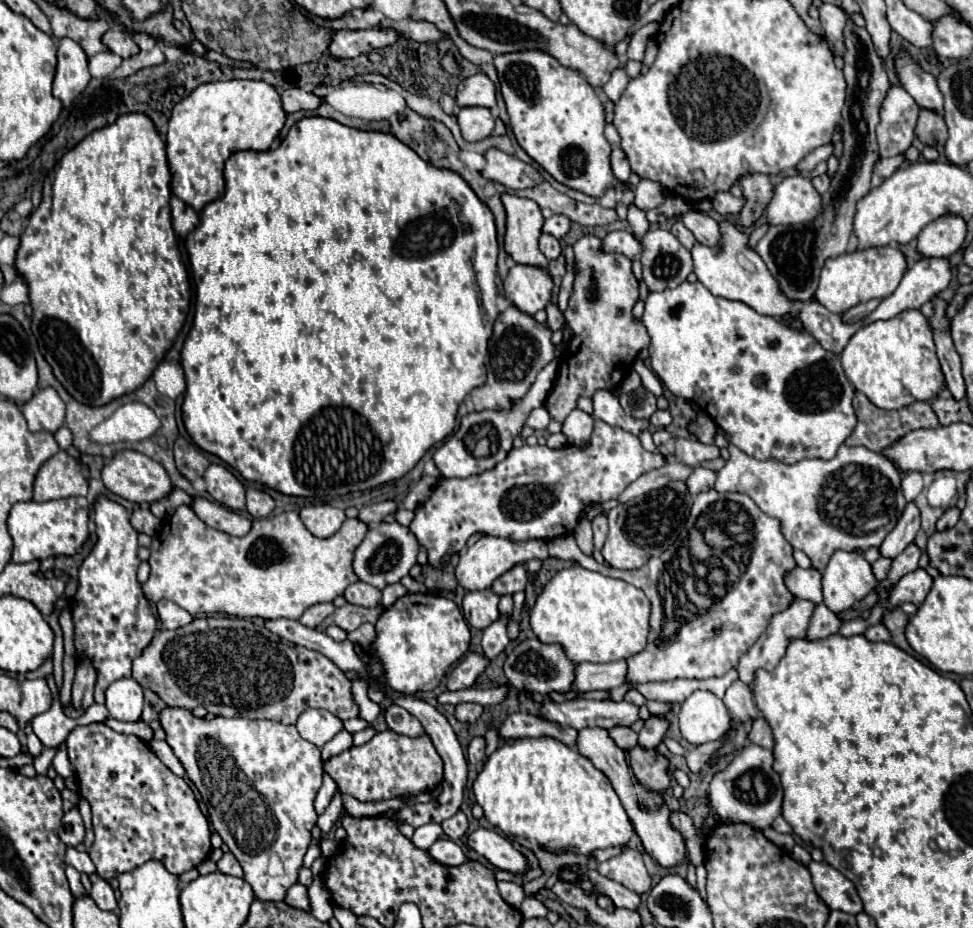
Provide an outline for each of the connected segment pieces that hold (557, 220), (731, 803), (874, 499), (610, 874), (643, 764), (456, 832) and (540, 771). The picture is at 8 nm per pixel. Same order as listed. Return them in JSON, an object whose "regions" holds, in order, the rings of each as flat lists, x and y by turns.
{"regions":[[[559,214,551,216,551,218,545,220,545,224,543,224,543,232,551,234,551,236,555,236,555,238,559,238,559,240,569,232,569,228,571,228,571,220,565,218,565,216,559,216]],[[757,744,745,746,733,762,711,780,709,798,713,810,721,816,723,822,745,822,757,830,765,830,781,814,783,788,773,766,773,752]],[[733,444,729,452,731,458,721,468,715,490,743,492,751,496,761,510,765,508,765,514,779,518,783,536,795,550,803,550,819,572,825,570,835,550,865,552,873,546,879,548,907,504,901,494,897,466,863,446,841,446,831,460,801,460,797,464,781,464,779,460,761,462]],[[627,848,623,854,597,864,597,872,637,894,647,894,651,890,651,876,645,868,641,852,635,848]],[[635,746,629,752,629,768,639,784,645,784,649,792,657,792,663,796,663,792,671,784,671,762,667,756,659,754,657,748,643,748]],[[457,812,455,816,443,820,443,822,441,822,441,828,443,828,445,836,449,836,451,840,457,840,457,838,461,838,461,836,465,834,465,830,467,830,467,818,465,818,463,812]],[[521,738,501,744,479,772,473,794,485,812,485,818,507,838,535,840,549,852,591,854,599,848,623,846,633,836,633,824,621,806,609,778,599,772,585,756,553,738]]]}

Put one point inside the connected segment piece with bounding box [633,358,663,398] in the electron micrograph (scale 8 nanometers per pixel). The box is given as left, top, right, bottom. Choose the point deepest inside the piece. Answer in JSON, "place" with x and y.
{"place":[650,381]}

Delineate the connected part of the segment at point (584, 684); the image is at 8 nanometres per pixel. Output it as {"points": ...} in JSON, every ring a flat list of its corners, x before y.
{"points":[[625,660,607,662,607,664,581,662,581,664,575,664,575,670,573,670,573,676,575,676,573,686,581,692,619,688,625,682,625,672,627,672]]}

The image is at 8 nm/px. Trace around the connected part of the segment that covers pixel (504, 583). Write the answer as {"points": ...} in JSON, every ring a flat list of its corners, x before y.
{"points":[[517,564,517,566,513,566,509,572,505,572,503,576,499,576,495,582,493,582,493,586,491,586,491,590,495,592,495,594,499,594,499,596,503,596,503,594,515,594,515,592,519,592,519,590,525,590,525,586,527,586,527,568,525,568,525,564]]}

